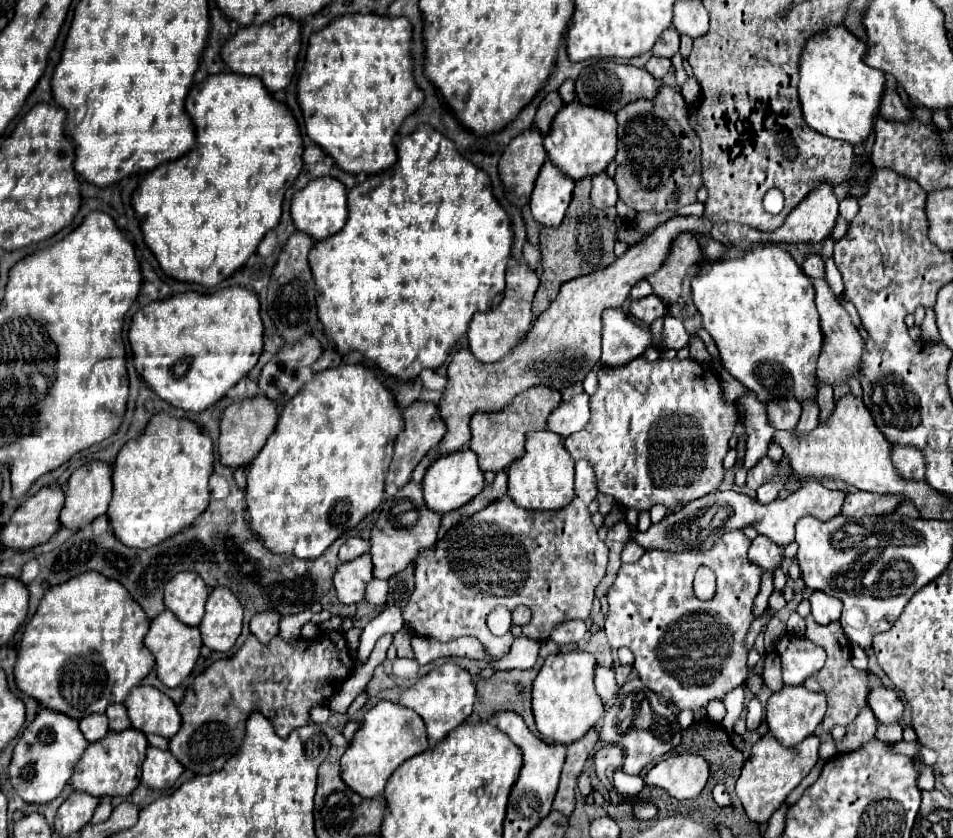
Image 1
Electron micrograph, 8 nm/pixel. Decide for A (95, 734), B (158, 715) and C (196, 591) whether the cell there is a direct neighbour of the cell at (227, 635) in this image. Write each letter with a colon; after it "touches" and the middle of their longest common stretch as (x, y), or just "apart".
A: apart
B: apart
C: touches (204, 608)

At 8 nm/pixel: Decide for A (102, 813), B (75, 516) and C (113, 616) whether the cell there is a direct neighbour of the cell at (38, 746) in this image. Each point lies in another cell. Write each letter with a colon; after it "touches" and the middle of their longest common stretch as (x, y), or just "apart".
A: apart
B: apart
C: touches (60, 713)

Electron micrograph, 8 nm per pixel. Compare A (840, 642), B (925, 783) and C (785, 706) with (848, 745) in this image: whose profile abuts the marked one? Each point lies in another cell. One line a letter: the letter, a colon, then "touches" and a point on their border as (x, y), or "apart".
A: touches (856, 715)
B: apart
C: apart

